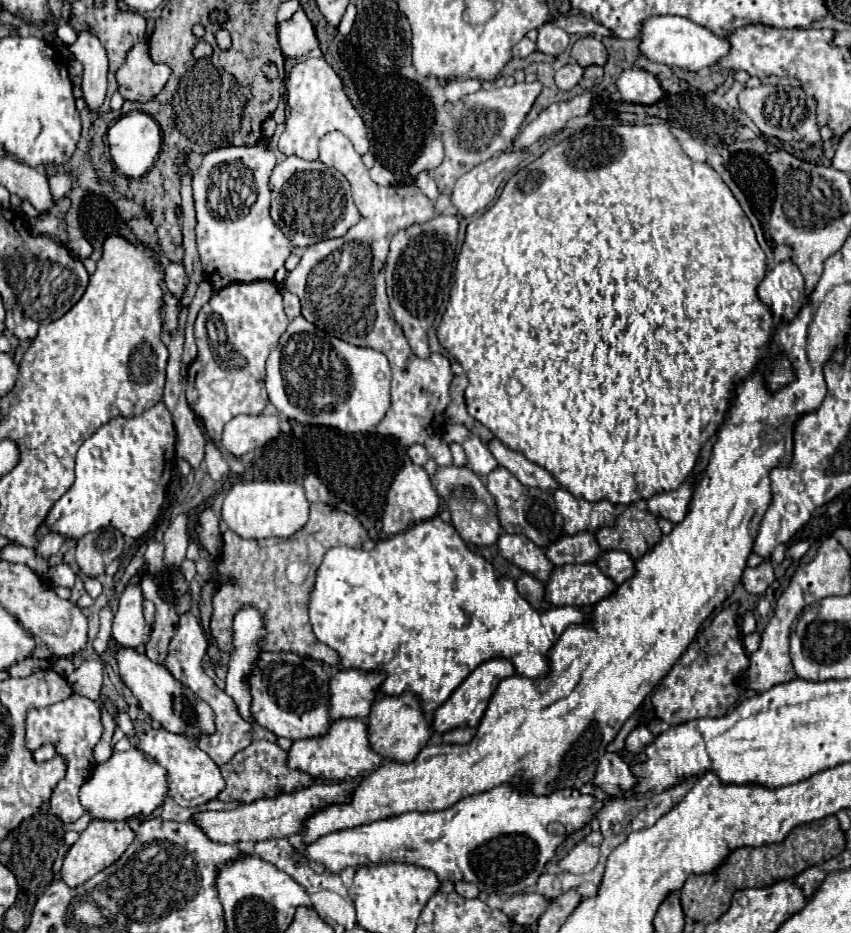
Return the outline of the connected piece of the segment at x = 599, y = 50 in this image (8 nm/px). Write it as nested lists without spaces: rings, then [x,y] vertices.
[[[586,36],[586,38],[580,38],[578,42],[574,42],[570,56],[584,68],[586,66],[604,66],[608,60],[604,44],[594,36]]]

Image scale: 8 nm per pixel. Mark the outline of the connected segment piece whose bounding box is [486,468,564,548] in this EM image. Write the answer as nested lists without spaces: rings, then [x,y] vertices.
[[[496,468],[496,472],[490,472],[486,478],[488,492],[494,496],[496,506],[498,506],[498,518],[502,520],[502,530],[508,534],[524,534],[528,540],[532,540],[540,548],[548,548],[556,540],[564,536],[564,518],[556,510],[556,502],[552,492],[544,492],[538,488],[524,488],[508,472],[506,468]]]

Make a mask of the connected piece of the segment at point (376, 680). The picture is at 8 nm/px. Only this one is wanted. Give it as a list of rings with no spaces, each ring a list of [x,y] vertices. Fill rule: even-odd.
[[[340,670],[330,680],[330,716],[340,718],[368,718],[376,694],[386,680],[382,670]]]

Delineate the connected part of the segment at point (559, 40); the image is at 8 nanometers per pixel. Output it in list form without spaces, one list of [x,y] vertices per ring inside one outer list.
[[[544,24],[540,26],[538,30],[538,40],[536,40],[536,46],[540,52],[544,54],[550,54],[550,56],[558,56],[562,54],[570,44],[570,36],[558,28],[556,24]]]

